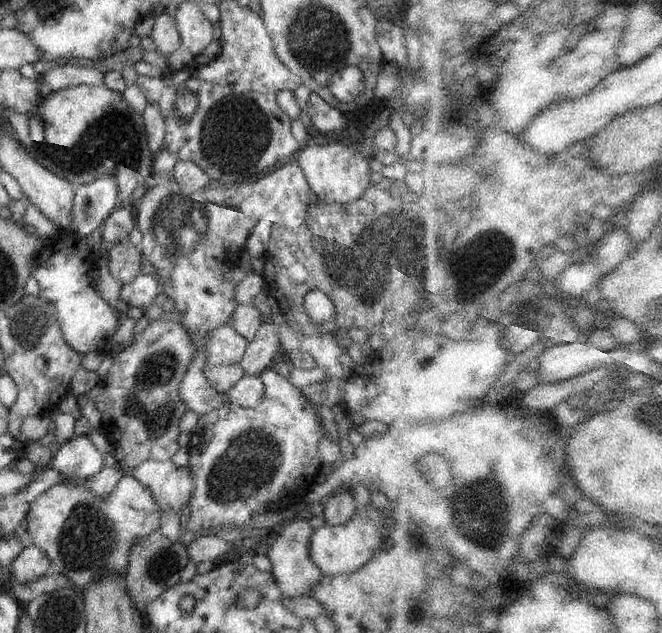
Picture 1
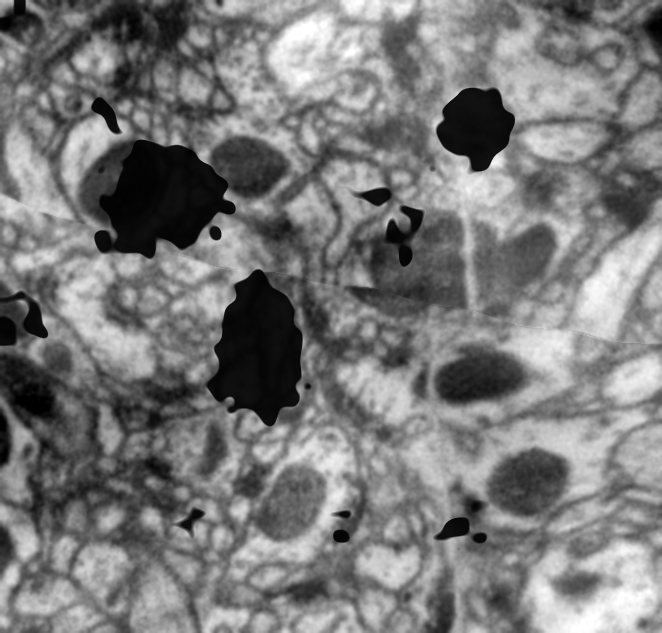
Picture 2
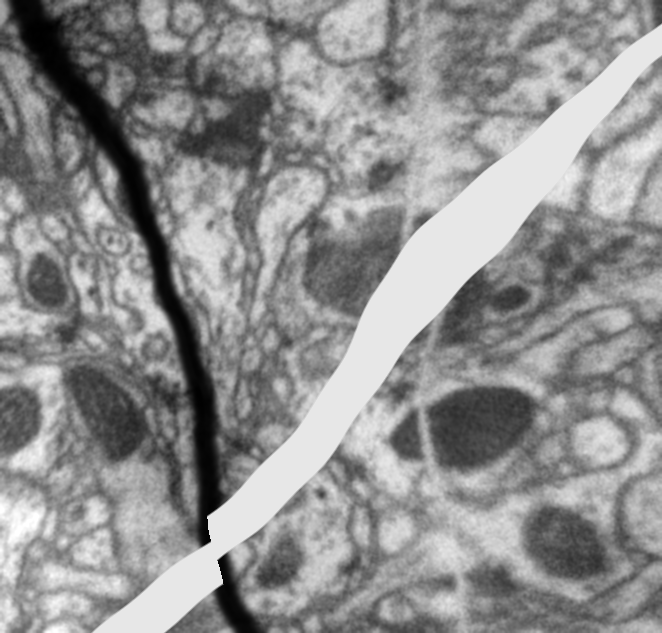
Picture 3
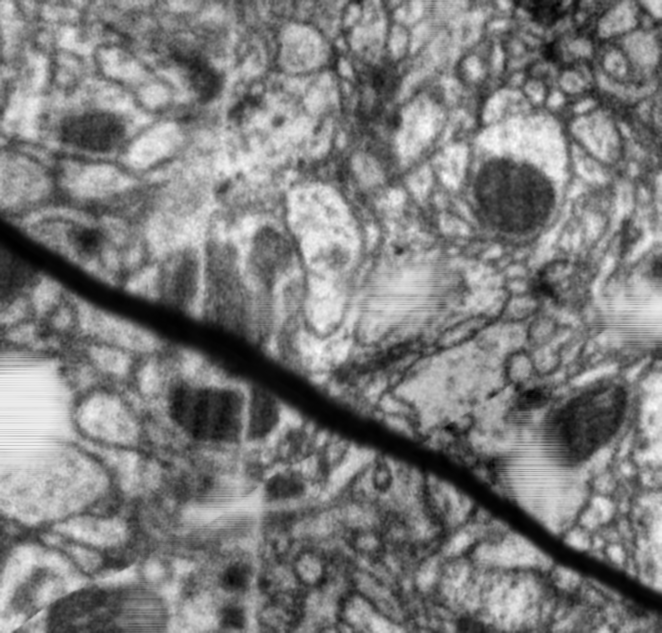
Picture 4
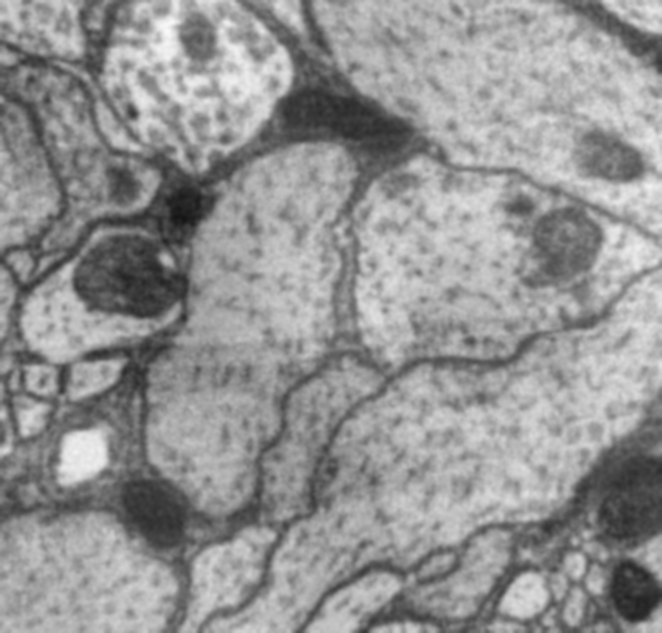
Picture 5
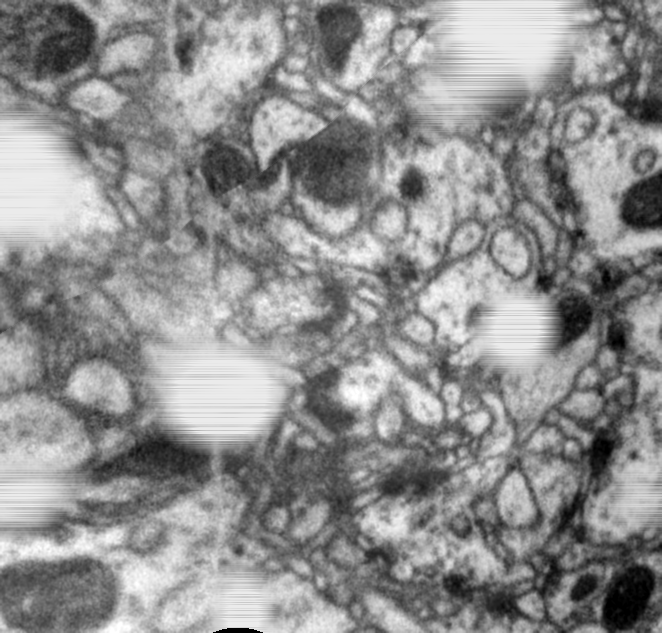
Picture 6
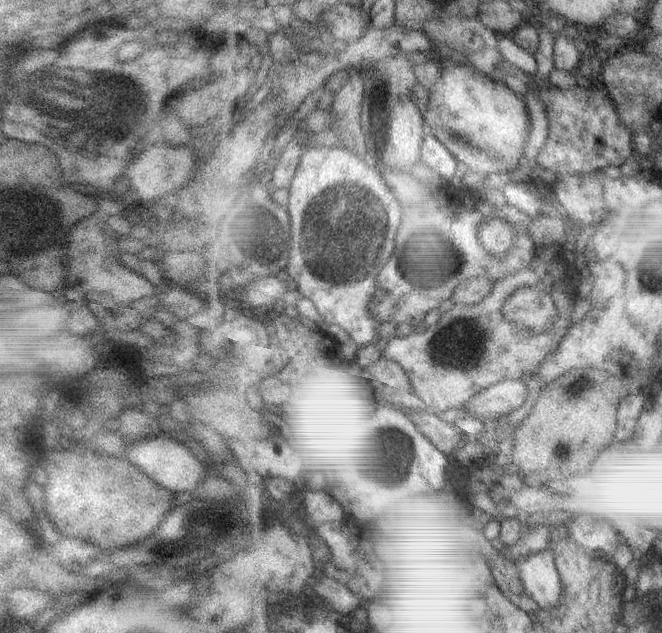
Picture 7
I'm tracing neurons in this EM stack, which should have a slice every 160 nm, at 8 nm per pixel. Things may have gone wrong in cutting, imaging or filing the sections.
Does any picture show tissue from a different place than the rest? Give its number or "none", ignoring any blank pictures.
5

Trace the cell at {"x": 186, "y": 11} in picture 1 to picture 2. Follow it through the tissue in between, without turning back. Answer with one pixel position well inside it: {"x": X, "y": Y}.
{"x": 192, "y": 88}

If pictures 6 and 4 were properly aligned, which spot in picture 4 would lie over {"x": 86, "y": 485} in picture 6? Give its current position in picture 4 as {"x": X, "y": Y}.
{"x": 120, "y": 528}

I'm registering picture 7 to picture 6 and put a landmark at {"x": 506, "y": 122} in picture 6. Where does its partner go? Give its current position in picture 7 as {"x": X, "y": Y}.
{"x": 511, "y": 190}

